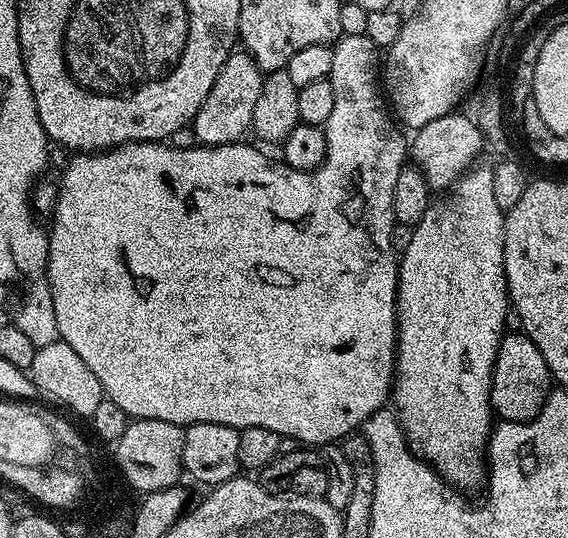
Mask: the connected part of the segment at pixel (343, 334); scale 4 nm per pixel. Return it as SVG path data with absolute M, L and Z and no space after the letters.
M363 34L363 35L362 35L362 36L343 36L343 37L341 37L341 39L340 39L340 41L339 41L339 42L337 42L337 43L335 43L335 45L333 45L333 46L332 46L332 55L333 55L333 56L334 56L334 64L333 64L333 65L332 65L332 73L331 73L331 75L330 75L330 81L331 81L331 83L332 83L332 87L333 87L333 88L334 88L334 112L330 112L330 120L329 120L329 121L328 121L328 124L327 124L327 126L325 126L325 127L324 127L324 135L325 135L325 136L326 136L326 160L325 160L325 161L324 161L324 163L322 163L322 165L320 165L320 166L319 166L319 167L318 167L318 169L317 169L317 170L295 170L295 169L294 169L294 168L290 168L290 167L289 167L289 166L288 166L288 165L286 165L286 163L284 163L284 162L283 162L283 161L282 161L282 160L277 160L277 159L276 159L276 162L275 162L275 160L274 160L274 159L272 159L272 158L267 158L267 156L266 156L266 155L264 155L264 154L263 154L263 152L262 152L262 151L260 151L260 150L255 150L255 148L254 148L254 147L252 147L252 146L247 146L247 144L246 144L246 143L247 143L247 141L244 141L244 140L241 140L241 141L238 141L238 142L231 142L231 143L230 143L230 144L222 144L222 145L221 145L221 146L202 146L202 145L199 145L199 144L191 144L191 145L192 145L192 146L168 146L168 145L172 145L172 144L165 144L165 143L164 143L164 142L163 142L163 141L158 141L158 142L127 142L127 143L126 143L126 144L122 144L122 145L121 145L121 146L118 146L118 147L115 147L115 148L113 148L113 149L110 149L110 150L98 150L98 151L95 151L95 152L80 152L80 153L77 153L77 154L76 154L76 155L75 155L75 156L72 156L72 157L69 157L69 158L72 158L72 159L70 159L70 160L69 160L69 162L68 162L68 167L66 167L66 168L65 168L65 170L64 170L64 175L62 175L62 176L61 176L61 178L60 178L60 191L58 191L58 192L57 192L57 194L56 194L56 207L54 207L54 208L53 208L53 210L52 210L52 230L51 230L51 226L50 226L50 229L49 229L49 230L48 230L48 231L47 231L47 236L48 236L48 269L47 269L47 271L46 271L46 281L47 281L47 283L48 283L48 290L49 290L49 291L50 291L50 292L51 292L51 294L52 294L52 307L53 307L53 308L54 308L54 316L55 316L55 317L56 317L56 319L58 319L58 332L59 332L59 333L60 333L60 341L61 341L61 342L65 342L65 343L66 343L66 344L70 344L70 348L74 348L74 352L78 352L78 356L82 356L82 361L84 361L84 362L85 362L85 363L86 363L86 368L90 368L90 372L94 372L94 376L98 376L98 384L102 384L102 388L103 388L103 389L104 389L104 392L105 392L105 395L106 395L106 398L107 398L107 401L110 401L110 402L113 402L113 403L114 403L114 404L118 404L118 408L122 408L122 412L126 412L126 413L127 413L127 414L128 414L128 417L129 417L129 419L132 419L132 420L135 420L135 419L137 419L137 418L153 418L153 419L154 419L154 420L166 420L166 421L167 421L167 422L169 422L169 423L170 423L170 424L174 424L174 425L175 425L175 426L179 426L179 427L181 427L181 428L183 428L183 427L185 427L185 426L189 426L189 425L190 425L190 424L198 424L198 423L199 423L199 422L201 422L201 423L202 423L202 424L226 424L226 425L227 425L227 426L233 426L233 427L234 427L234 429L236 429L236 430L239 430L239 431L241 431L241 430L245 430L245 429L246 429L246 428L270 428L270 432L274 432L274 433L275 433L275 434L279 434L279 435L280 435L280 437L281 437L281 438L292 438L292 439L293 439L293 440L294 440L294 441L296 441L296 442L297 442L297 443L298 443L298 444L303 444L303 445L304 445L304 446L305 446L305 447L308 447L308 448L324 448L324 447L327 447L327 446L328 446L328 445L329 445L329 444L336 444L336 443L339 443L339 442L340 442L340 441L341 441L341 440L340 440L340 439L339 439L339 438L344 438L344 437L346 437L346 436L347 436L347 434L348 434L348 433L350 433L350 432L351 432L351 430L352 430L352 429L354 429L354 428L355 428L355 426L356 426L356 429L357 429L357 428L360 428L360 427L363 427L363 424L364 424L364 422L365 422L365 420L366 420L366 419L368 419L368 418L369 418L369 416L371 416L371 414L375 414L375 413L376 413L376 411L378 411L378 410L383 410L383 409L385 409L385 406L386 406L386 403L387 403L387 402L388 402L388 401L389 401L389 398L390 398L390 395L391 395L391 392L392 392L392 383L393 383L393 381L394 381L394 371L395 371L395 368L396 368L396 331L397 331L397 329L398 329L398 327L397 327L397 324L396 324L396 289L397 289L397 288L398 288L398 272L399 272L399 271L400 271L400 268L399 268L399 265L398 265L398 254L397 254L397 252L395 252L395 251L394 251L394 250L393 250L393 248L392 248L392 244L391 244L391 234L392 234L392 230L393 230L393 227L394 227L394 226L396 226L396 225L397 225L397 220L396 220L396 217L395 217L395 216L394 216L394 208L393 208L393 207L392 207L392 205L393 205L393 204L394 204L394 184L398 184L398 176L399 176L399 175L400 175L400 174L401 174L401 173L402 173L402 172L403 172L403 171L404 171L404 169L406 169L406 159L407 159L407 158L408 158L408 157L409 157L409 154L410 154L410 146L409 146L409 143L408 143L408 142L407 142L407 141L406 141L406 138L405 138L405 142L404 142L404 138L403 138L403 136L402 136L402 135L400 135L400 133L402 133L402 130L401 130L401 127L400 127L400 126L399 126L399 125L397 125L397 123L396 123L396 122L395 122L395 121L394 121L394 118L393 118L393 115L392 115L392 114L391 114L391 113L390 113L390 110L389 110L389 107L388 107L388 106L387 106L387 105L386 105L386 98L385 98L385 95L384 95L384 94L383 94L383 93L382 93L382 86L381 86L381 83L380 83L380 82L379 82L379 81L378 81L378 66L377 66L377 70L376 70L376 54L378 54L378 48L377 48L377 47L376 47L376 46L375 46L375 45L374 45L374 44L373 44L373 42L372 42L372 41L371 41L371 40L369 40L369 38L368 38L368 37L366 37L366 36L365 36L365 34Z

